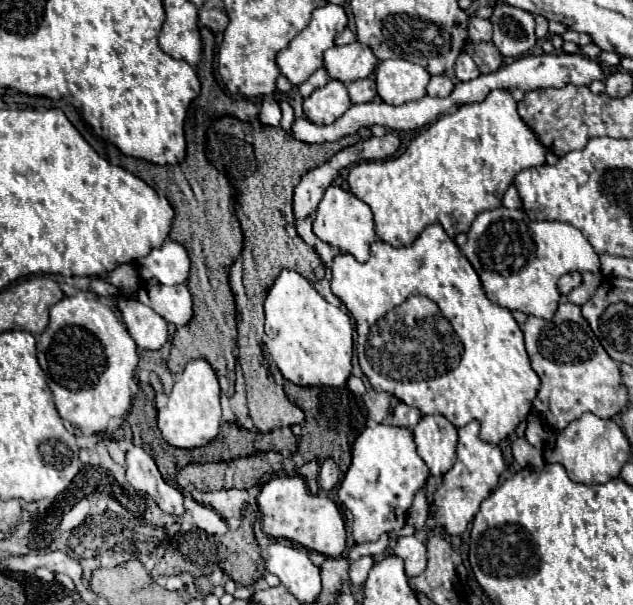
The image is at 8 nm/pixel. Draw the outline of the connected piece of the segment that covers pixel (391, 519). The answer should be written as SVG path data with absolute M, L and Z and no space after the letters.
M394 425L366 427L352 447L352 465L338 489L340 503L352 513L352 537L356 545L378 541L390 529L402 529L414 493L430 477L426 463L416 453L410 429Z

